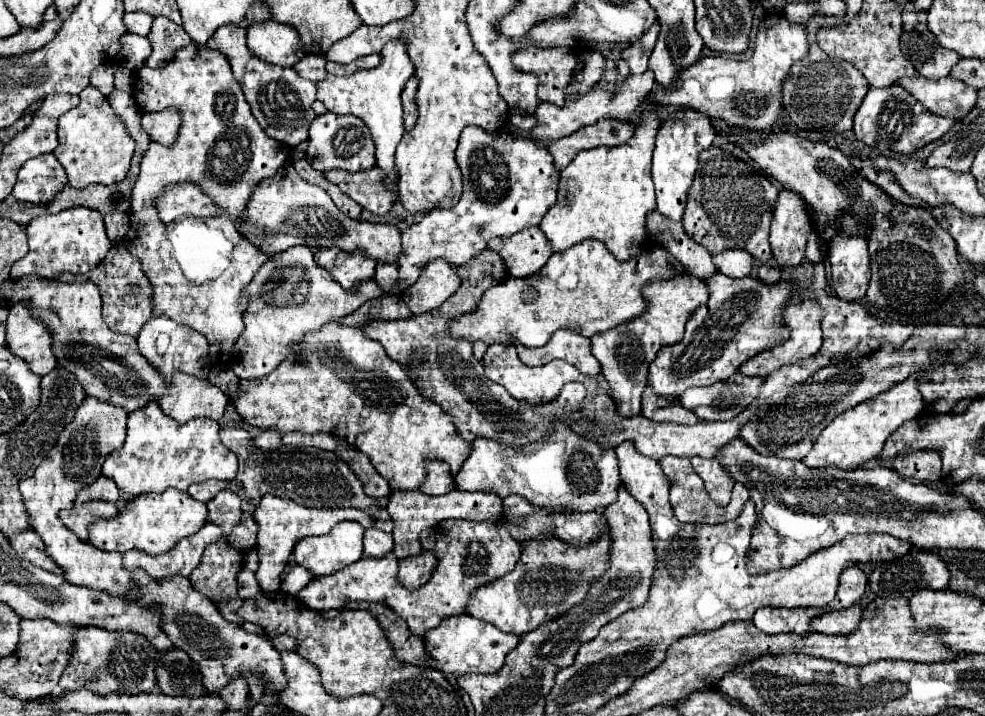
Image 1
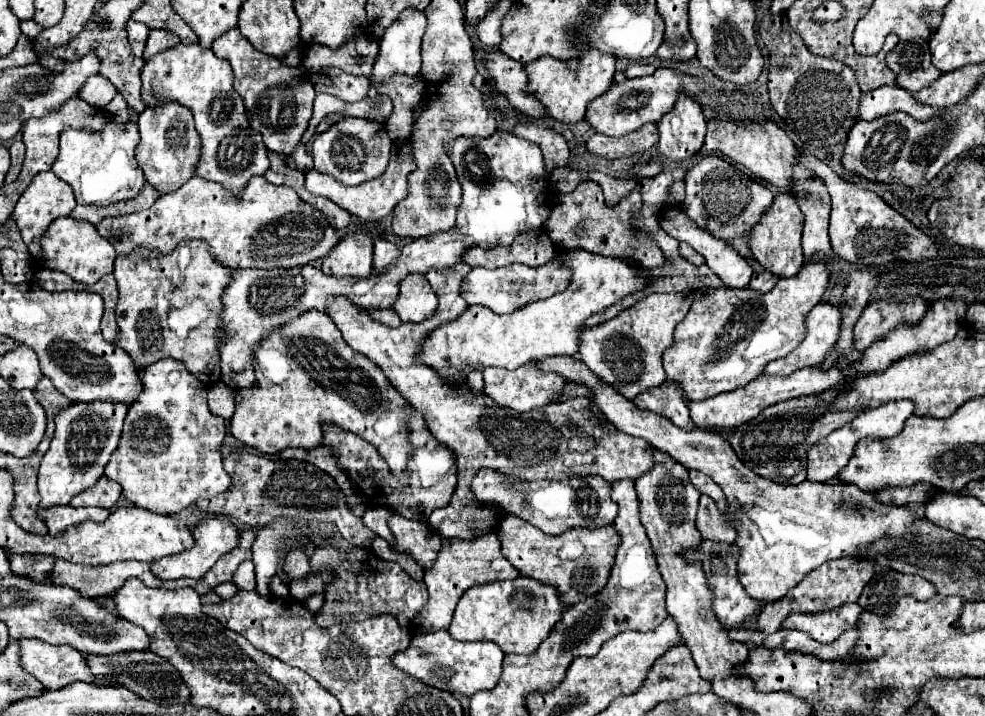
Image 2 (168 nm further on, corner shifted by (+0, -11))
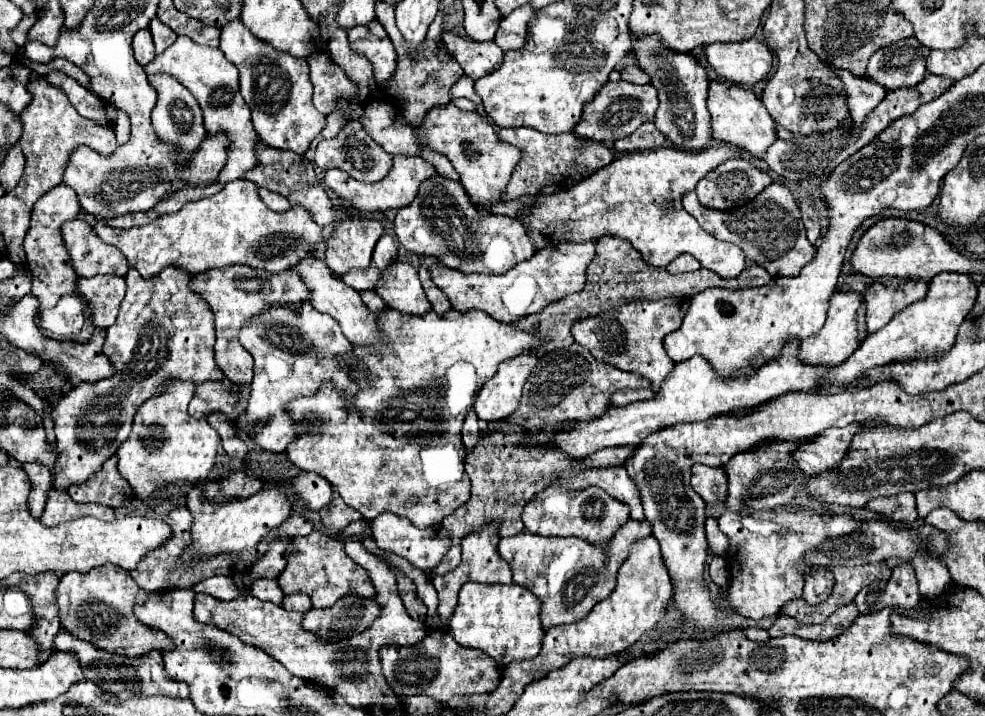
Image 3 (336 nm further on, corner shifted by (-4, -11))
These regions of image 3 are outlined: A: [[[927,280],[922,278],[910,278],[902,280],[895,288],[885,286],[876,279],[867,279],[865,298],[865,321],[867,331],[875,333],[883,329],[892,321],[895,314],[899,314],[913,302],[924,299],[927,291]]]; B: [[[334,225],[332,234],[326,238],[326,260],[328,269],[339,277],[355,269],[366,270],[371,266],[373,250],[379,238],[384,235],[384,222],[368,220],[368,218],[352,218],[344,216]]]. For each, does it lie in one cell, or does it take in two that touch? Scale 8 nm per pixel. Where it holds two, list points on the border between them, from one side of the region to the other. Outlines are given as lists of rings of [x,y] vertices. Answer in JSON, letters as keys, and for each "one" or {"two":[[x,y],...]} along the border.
{"A":"one","B":"one"}

